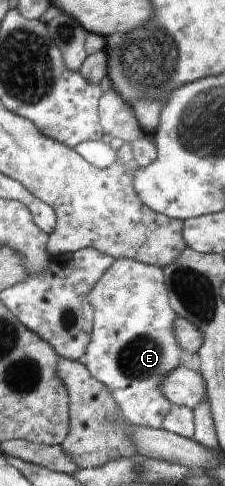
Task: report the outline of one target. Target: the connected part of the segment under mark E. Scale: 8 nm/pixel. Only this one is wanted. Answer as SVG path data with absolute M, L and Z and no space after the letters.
M115 259L112 265L89 296L94 306L95 325L87 352L80 361L108 387L127 422L161 429L164 418L173 408L172 402L162 391L163 381L168 373L181 366L181 354L184 350L176 334L179 316L170 302L164 269L133 259Z

